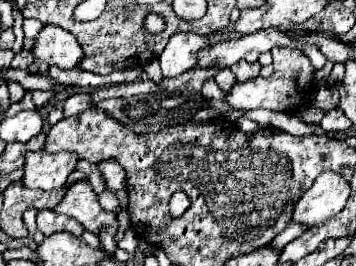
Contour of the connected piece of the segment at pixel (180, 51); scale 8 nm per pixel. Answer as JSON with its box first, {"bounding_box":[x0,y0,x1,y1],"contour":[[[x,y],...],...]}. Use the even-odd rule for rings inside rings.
{"bounding_box":[159,33,213,77],"contour":[[[175,33],[163,53],[159,55],[159,63],[165,77],[181,75],[189,69],[197,67],[197,53],[213,45],[209,37],[199,37],[195,33]]]}

